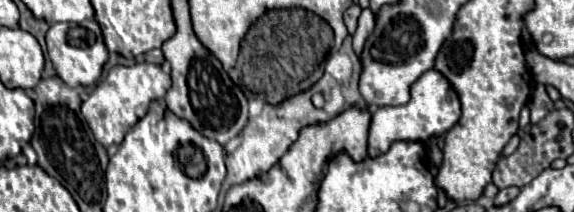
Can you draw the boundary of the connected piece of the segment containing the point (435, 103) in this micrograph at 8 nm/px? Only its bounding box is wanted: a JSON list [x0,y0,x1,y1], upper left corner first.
[369,68,461,156]

